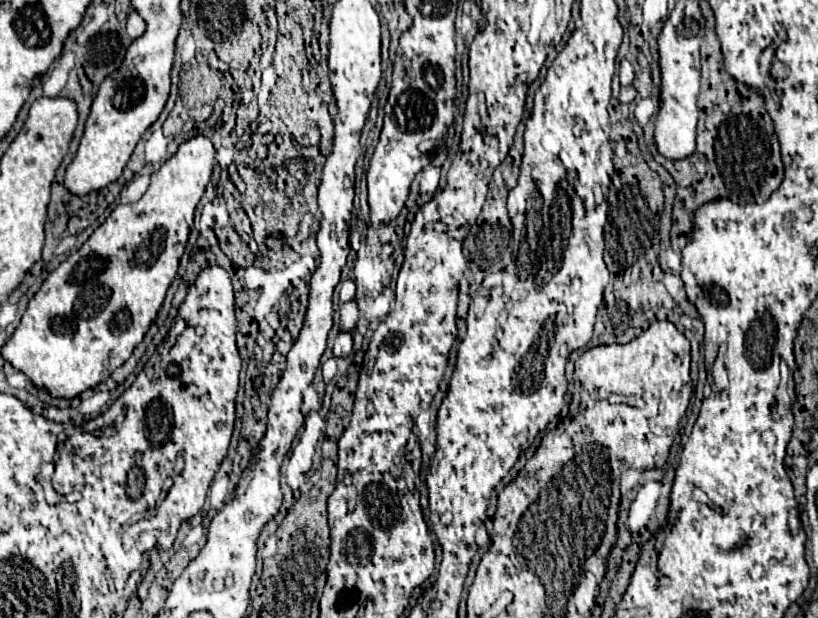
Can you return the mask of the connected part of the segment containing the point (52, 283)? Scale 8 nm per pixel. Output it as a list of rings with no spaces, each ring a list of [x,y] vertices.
[[[196,135],[184,141],[176,155],[152,173],[150,187],[138,201],[120,203],[90,239],[50,273],[40,291],[30,299],[18,329],[4,345],[4,359],[22,371],[36,387],[48,389],[52,397],[66,399],[74,399],[86,389],[96,387],[124,365],[156,321],[166,291],[178,273],[180,257],[184,255],[194,223],[194,211],[210,183],[214,163],[216,149],[210,137]]]

